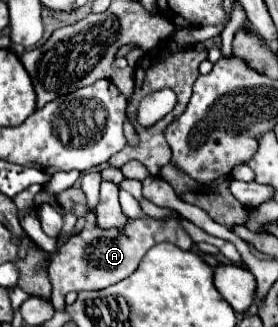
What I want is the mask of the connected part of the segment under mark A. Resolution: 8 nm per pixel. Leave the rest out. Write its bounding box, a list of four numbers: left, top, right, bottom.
[48,213,192,309]

